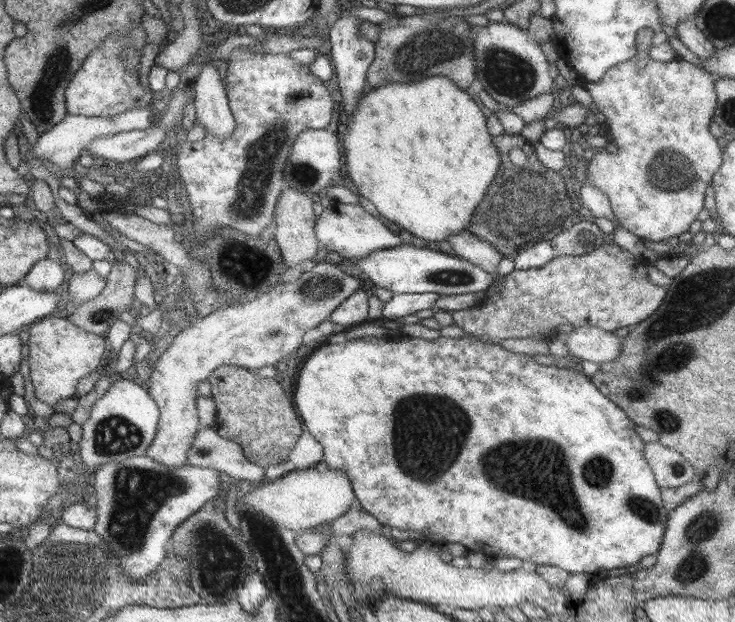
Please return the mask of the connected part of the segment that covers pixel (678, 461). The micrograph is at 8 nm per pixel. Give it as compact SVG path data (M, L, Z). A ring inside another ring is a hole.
M657 441L645 444L645 458L659 489L677 488L692 479L693 467L679 453L659 445Z

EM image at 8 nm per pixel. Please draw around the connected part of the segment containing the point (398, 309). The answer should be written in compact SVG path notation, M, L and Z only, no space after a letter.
M426 292L421 294L393 294L389 301L385 302L382 315L378 320L393 320L406 314L414 314L417 310L433 309L435 301L440 294Z

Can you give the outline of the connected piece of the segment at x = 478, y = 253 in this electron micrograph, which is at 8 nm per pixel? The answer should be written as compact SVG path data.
M466 231L457 233L453 237L447 237L445 242L451 244L454 256L478 266L492 276L494 281L489 286L489 292L487 293L496 293L500 289L498 280L501 277L497 276L495 269L499 264L499 260L501 260L502 254L497 252L493 246Z

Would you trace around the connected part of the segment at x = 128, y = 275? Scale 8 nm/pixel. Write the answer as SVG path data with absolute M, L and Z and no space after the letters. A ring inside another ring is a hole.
M113 262L103 290L91 300L75 306L74 313L63 318L93 334L105 332L119 314L136 306L134 286L138 272L129 265Z

